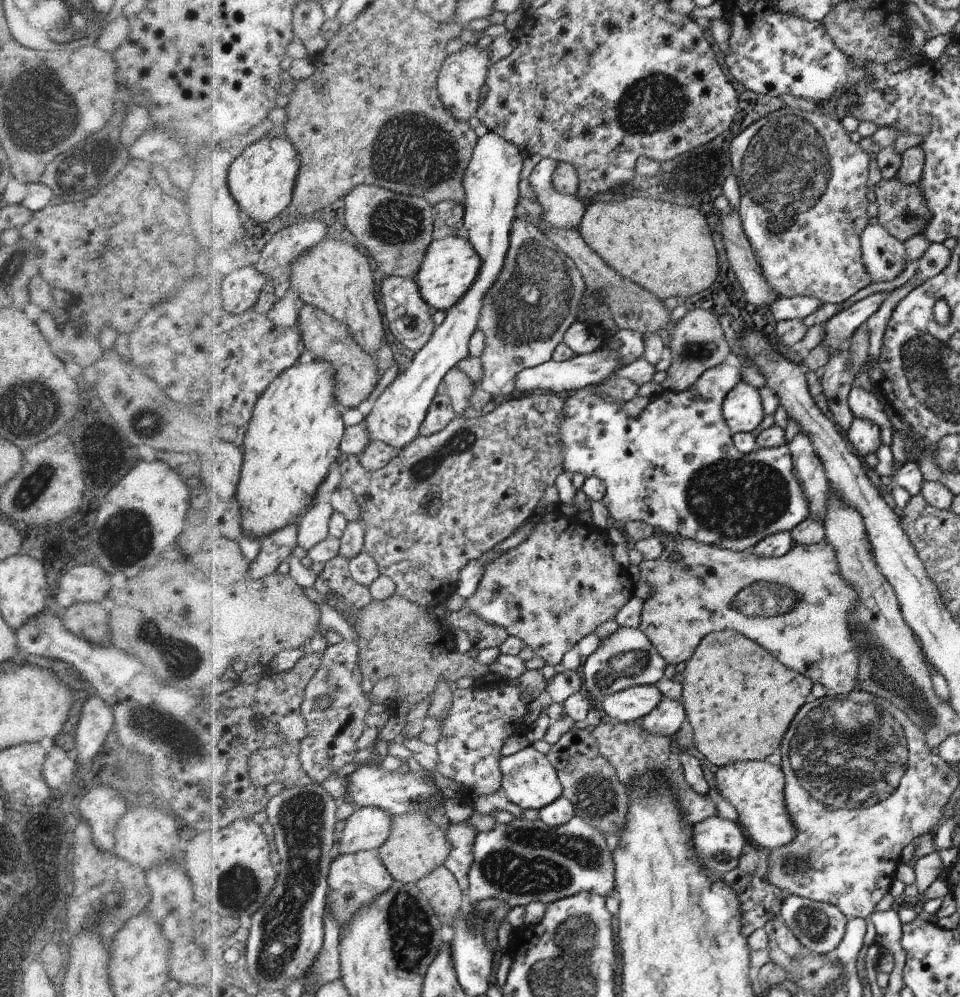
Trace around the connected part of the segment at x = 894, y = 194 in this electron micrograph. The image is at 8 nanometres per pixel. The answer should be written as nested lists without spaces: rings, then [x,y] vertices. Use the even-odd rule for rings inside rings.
[[[892,178],[882,179],[873,188],[878,205],[877,222],[883,225],[892,236],[905,241],[915,234],[924,234],[927,224],[931,222],[932,212],[927,207],[925,196],[919,191],[919,184],[907,185],[897,178]]]

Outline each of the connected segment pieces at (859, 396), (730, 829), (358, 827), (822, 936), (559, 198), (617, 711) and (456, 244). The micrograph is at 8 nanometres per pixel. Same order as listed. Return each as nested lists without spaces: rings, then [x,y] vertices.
[[[855,384],[849,392],[849,407],[855,418],[868,419],[878,425],[882,443],[891,444],[894,428],[884,408],[885,403],[878,401],[874,395]]]
[[[714,815],[702,822],[696,823],[692,827],[695,856],[712,874],[722,877],[739,866],[739,860],[750,843],[742,826],[737,821],[728,821],[720,818],[718,815]]]
[[[358,807],[339,835],[341,855],[380,849],[390,838],[394,817],[378,807]]]
[[[790,894],[782,901],[779,918],[792,930],[794,935],[799,937],[799,941],[816,956],[834,950],[843,939],[847,927],[847,918],[837,906]]]
[[[542,159],[534,167],[529,182],[532,192],[543,210],[539,216],[542,225],[550,229],[576,229],[580,230],[586,203],[576,197],[565,197],[554,189],[552,174],[557,161]]]
[[[640,685],[630,687],[602,699],[602,708],[608,716],[618,718],[620,723],[634,723],[650,714],[661,701],[664,700],[663,692],[656,685]]]
[[[447,236],[436,239],[428,249],[423,267],[419,270],[416,280],[424,300],[428,301],[435,311],[449,311],[467,294],[472,283],[482,270],[479,253],[471,245],[471,241],[458,236]]]

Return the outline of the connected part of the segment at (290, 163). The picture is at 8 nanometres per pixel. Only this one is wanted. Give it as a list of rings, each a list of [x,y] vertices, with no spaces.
[[[288,136],[264,137],[250,145],[233,162],[229,170],[231,193],[246,217],[253,218],[256,223],[267,224],[278,218],[292,204],[301,168],[302,159],[298,145]]]

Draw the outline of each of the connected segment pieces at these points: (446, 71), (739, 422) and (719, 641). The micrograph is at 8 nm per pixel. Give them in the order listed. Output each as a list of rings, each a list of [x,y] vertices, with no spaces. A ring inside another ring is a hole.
[[[477,46],[463,47],[460,52],[450,55],[446,60],[439,78],[439,91],[446,108],[449,108],[456,120],[468,121],[476,116],[480,104],[480,89],[487,82],[492,62],[487,48],[481,50]]]
[[[740,381],[722,403],[724,422],[733,433],[751,433],[765,417],[760,391]]]
[[[732,629],[706,635],[683,672],[682,703],[694,730],[692,744],[713,766],[761,761],[782,746],[782,738],[806,702],[812,680],[790,670],[763,645]]]

